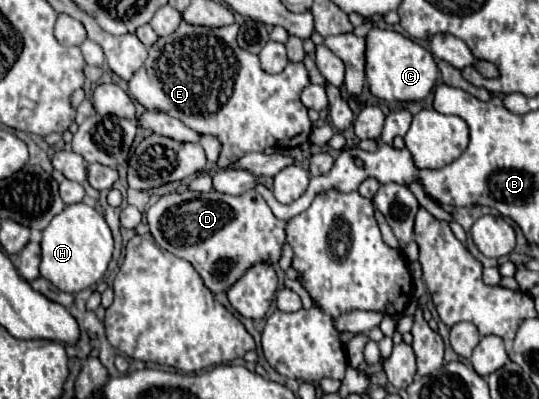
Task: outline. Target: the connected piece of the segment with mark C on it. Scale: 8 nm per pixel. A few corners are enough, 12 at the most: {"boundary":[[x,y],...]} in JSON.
{"boundary":[[396,30],[366,34],[366,82],[386,102],[422,100],[430,50]]}

